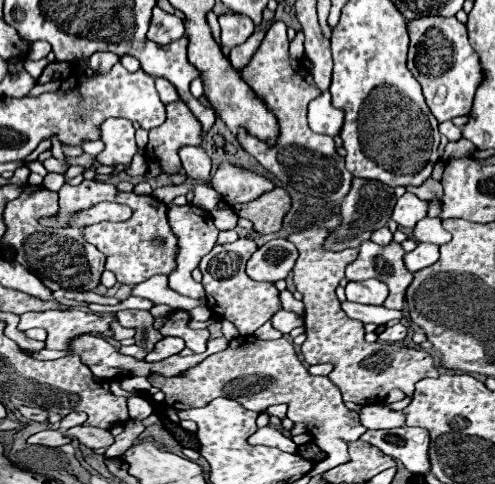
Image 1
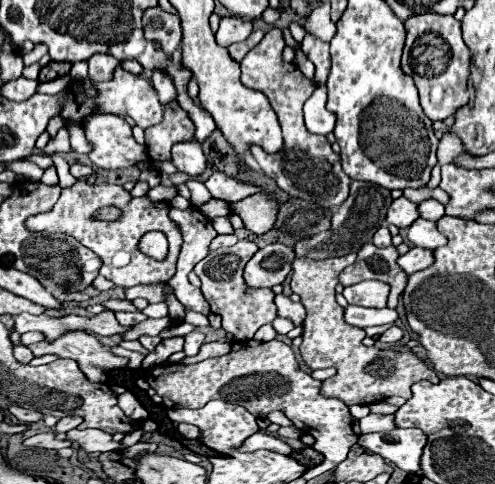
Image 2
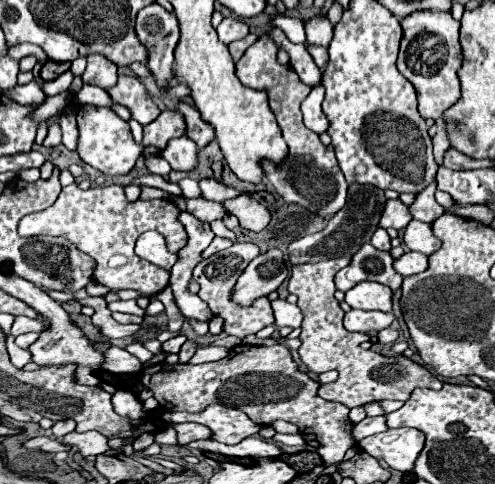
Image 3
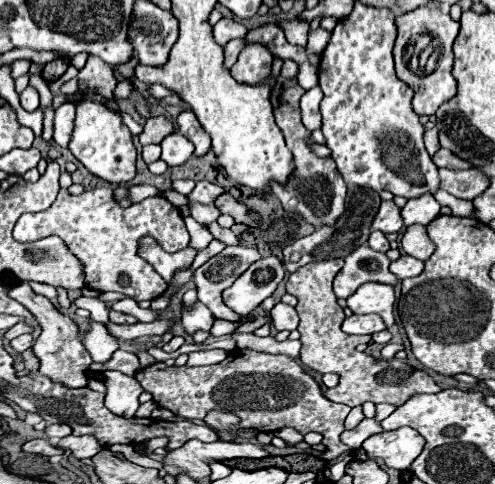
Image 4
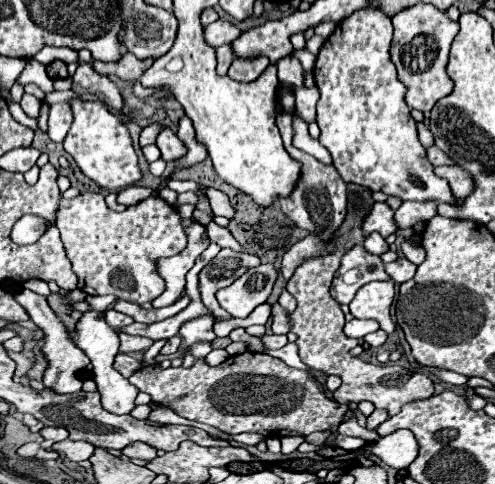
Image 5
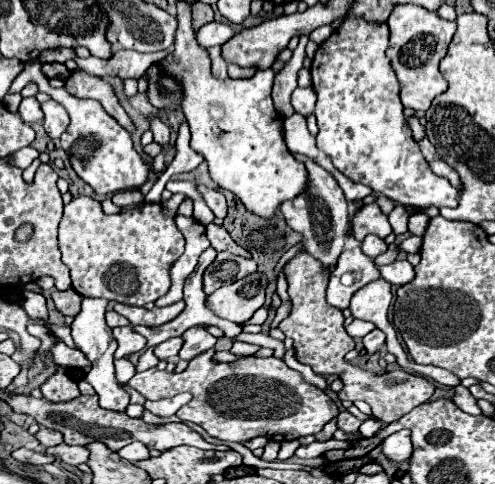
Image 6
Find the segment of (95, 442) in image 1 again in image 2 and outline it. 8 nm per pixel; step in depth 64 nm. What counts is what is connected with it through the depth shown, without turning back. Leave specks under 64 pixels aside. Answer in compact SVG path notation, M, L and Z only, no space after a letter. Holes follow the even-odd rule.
M86 428L86 430L70 430L66 432L62 438L70 440L70 442L78 442L88 454L102 454L102 452L123 451L129 448L134 442L139 442L143 430L141 428L134 432L125 434L122 443L114 442L112 436L104 430L92 430L92 428Z

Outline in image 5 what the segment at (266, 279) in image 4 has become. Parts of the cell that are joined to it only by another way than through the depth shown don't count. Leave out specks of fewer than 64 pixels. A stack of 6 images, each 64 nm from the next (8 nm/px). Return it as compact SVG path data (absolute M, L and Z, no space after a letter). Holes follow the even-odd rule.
M260 264L242 274L234 284L216 294L220 306L236 318L246 318L256 306L264 304L280 272L274 264Z

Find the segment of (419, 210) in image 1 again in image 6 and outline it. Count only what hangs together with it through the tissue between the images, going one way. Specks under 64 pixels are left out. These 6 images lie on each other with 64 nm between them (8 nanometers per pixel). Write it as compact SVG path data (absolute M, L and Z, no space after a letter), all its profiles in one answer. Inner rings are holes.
M368 204L356 216L352 218L352 228L354 228L354 238L364 240L368 234L376 234L380 238L386 238L392 234L392 226L388 222L388 216L380 210L378 204Z

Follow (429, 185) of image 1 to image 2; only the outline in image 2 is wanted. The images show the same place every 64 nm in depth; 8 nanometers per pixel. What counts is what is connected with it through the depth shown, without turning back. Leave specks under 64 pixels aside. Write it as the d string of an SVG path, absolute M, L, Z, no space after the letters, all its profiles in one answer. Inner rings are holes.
M422 186L422 188L418 188L418 190L406 188L404 194L406 194L408 200L412 200L412 202L424 202L424 200L428 200L428 198L434 198L434 200L438 200L438 202L442 202L442 204L448 202L448 194L444 194L440 188L428 188L428 186Z

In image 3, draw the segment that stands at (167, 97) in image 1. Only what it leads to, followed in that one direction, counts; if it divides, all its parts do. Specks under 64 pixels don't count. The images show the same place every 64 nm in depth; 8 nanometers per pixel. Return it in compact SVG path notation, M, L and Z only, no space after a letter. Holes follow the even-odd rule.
M150 4L140 10L136 18L136 32L140 42L150 48L152 56L148 60L148 68L162 92L170 90L172 80L172 62L174 48L180 38L178 20L172 12L166 12L160 4Z

